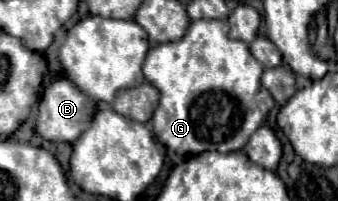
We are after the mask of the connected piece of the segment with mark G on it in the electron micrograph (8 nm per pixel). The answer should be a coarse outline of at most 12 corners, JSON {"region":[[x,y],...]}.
{"region":[[227,20],[147,52],[151,128],[177,154],[235,152],[275,106]]}

